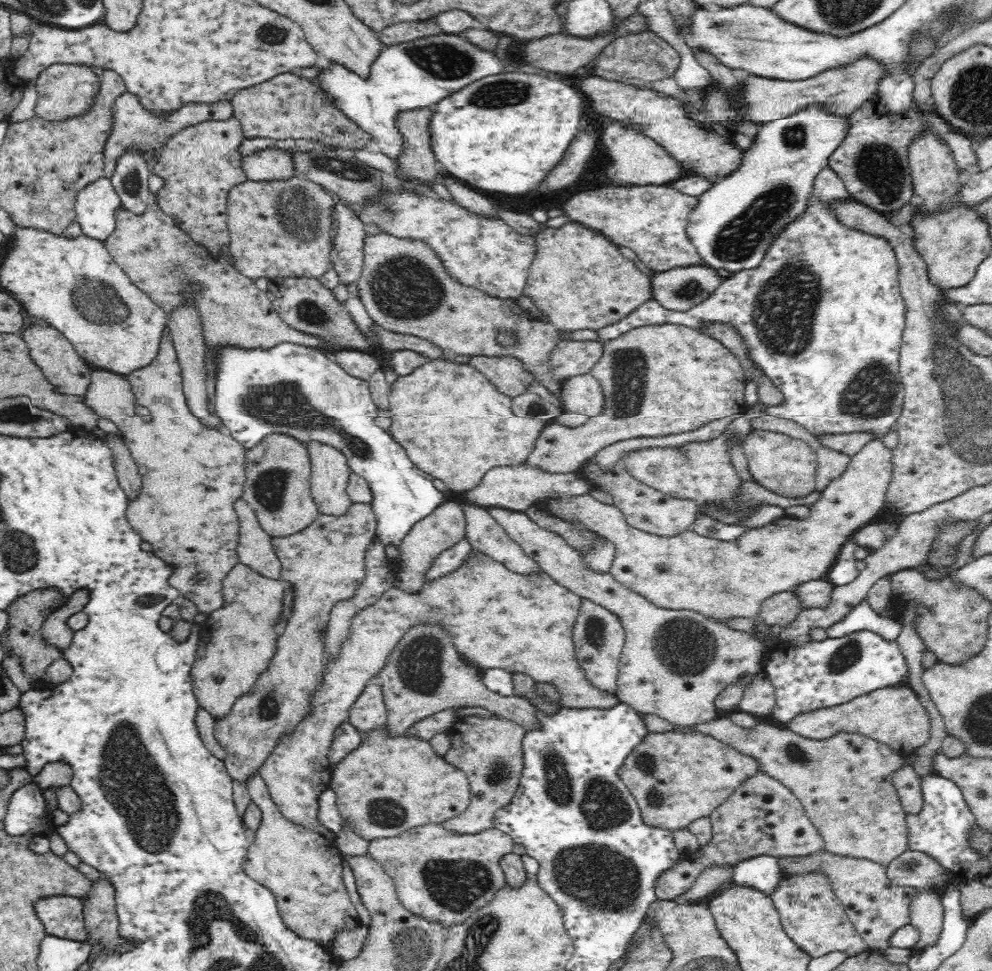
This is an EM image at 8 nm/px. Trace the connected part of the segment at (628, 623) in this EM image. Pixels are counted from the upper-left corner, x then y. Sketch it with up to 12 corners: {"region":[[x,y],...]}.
{"region":[[486,508],[625,631],[616,693],[675,726],[720,718],[766,644],[656,606],[524,512]]}

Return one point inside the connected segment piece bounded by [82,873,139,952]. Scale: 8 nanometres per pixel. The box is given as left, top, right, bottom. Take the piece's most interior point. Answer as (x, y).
(102, 922)

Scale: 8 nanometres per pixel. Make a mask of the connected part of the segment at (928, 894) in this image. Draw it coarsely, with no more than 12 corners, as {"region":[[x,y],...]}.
{"region":[[926,891],[910,907],[916,946],[939,939],[944,907],[939,891]]}

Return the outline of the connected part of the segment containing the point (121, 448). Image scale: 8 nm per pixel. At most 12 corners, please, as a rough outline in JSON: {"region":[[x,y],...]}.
{"region":[[122,434],[104,441],[114,453],[117,481],[127,501],[142,488]]}

